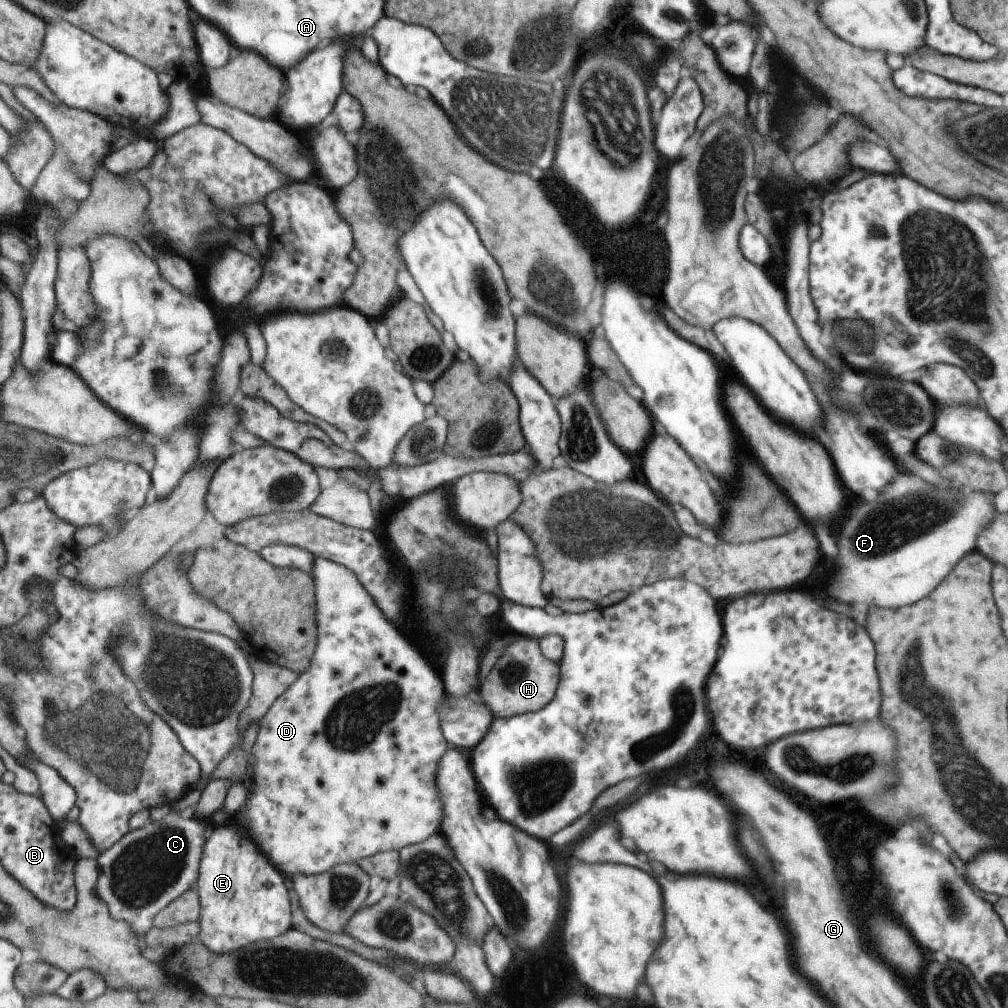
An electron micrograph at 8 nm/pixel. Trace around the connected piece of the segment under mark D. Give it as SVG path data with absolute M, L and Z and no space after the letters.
M316 557L314 568L316 582L316 621L318 626L318 645L308 670L291 688L277 699L270 711L262 718L258 739L251 750L253 754L253 784L247 800L237 814L246 828L248 835L256 842L259 850L279 870L289 876L319 875L338 866L339 863L359 863L371 855L412 845L433 835L438 830L442 816L445 814L443 804L438 800L437 766L449 742L442 734L442 718L439 707L443 702L443 688L439 674L433 678L433 668L425 658L403 638L395 626L391 626L369 594L363 590L359 577L346 565Z

